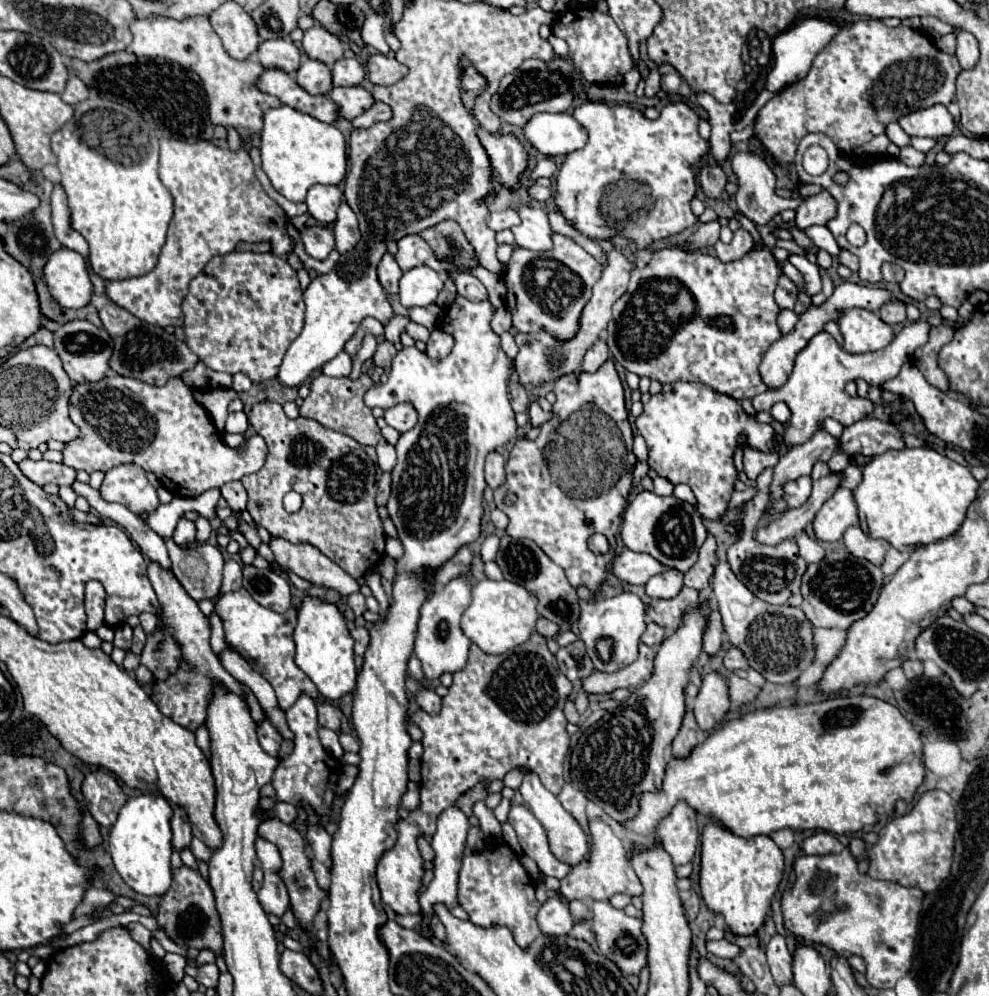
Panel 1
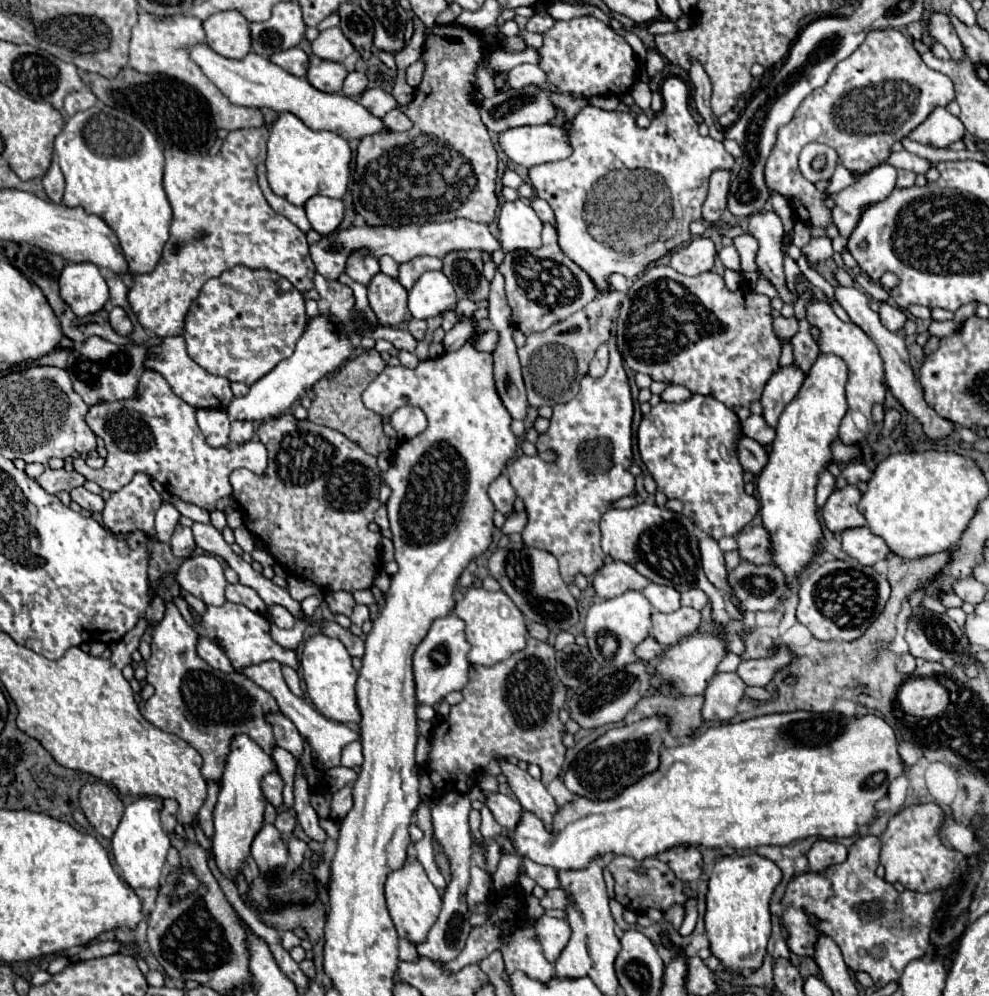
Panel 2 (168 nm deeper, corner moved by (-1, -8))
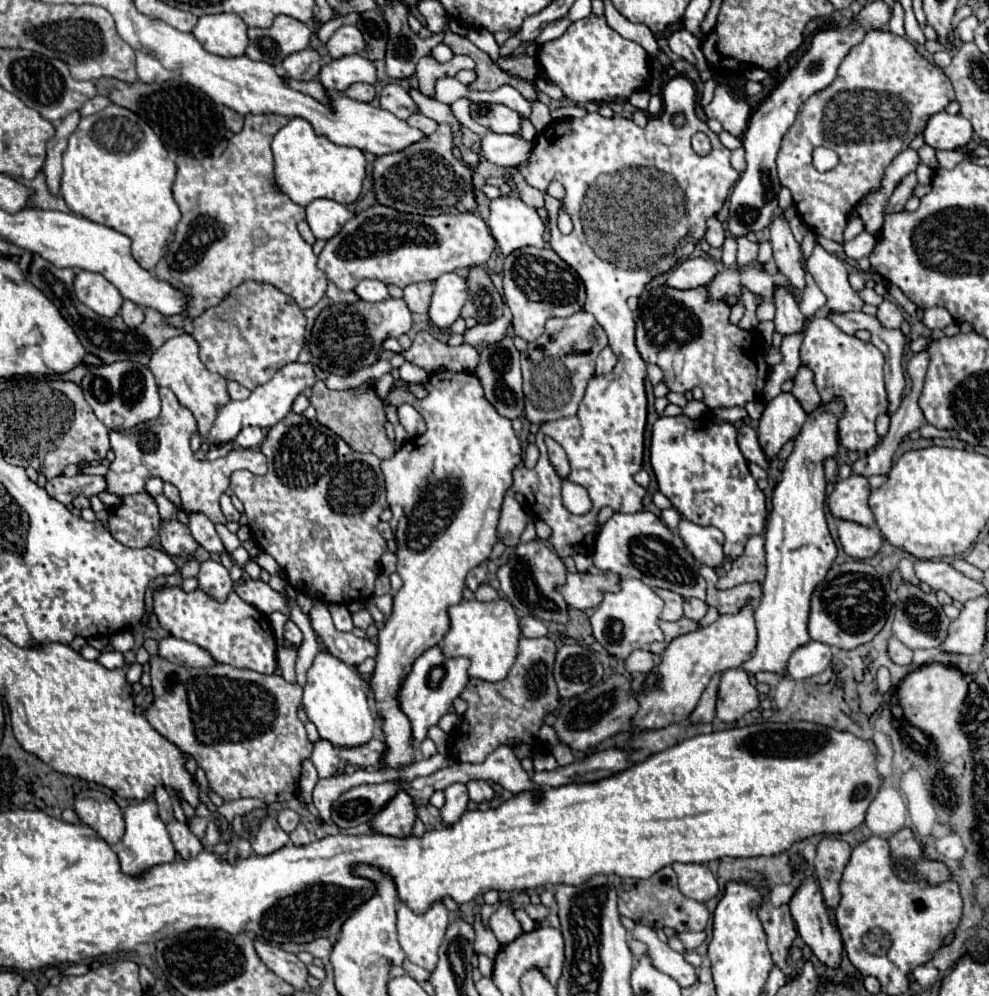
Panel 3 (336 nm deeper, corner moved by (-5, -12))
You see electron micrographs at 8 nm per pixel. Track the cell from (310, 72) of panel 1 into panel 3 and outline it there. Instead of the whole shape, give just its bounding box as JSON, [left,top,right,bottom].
[319,54,377,92]

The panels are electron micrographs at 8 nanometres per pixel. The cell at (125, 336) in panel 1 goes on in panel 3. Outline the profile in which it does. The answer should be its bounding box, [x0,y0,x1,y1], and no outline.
[121,300,143,326]

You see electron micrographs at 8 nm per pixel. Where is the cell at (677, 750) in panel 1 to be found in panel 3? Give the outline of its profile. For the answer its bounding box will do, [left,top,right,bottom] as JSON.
[689,674,719,724]

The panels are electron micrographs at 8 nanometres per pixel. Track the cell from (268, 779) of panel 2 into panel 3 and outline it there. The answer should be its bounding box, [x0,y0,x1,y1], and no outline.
[147,658,313,804]

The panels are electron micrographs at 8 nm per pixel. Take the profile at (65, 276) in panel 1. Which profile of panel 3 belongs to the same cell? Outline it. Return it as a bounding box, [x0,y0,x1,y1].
[73,270,123,318]

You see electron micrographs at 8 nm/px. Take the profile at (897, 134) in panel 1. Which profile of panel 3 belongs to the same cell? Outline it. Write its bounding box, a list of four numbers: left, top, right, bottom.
[917,144,939,170]

